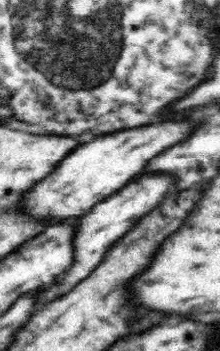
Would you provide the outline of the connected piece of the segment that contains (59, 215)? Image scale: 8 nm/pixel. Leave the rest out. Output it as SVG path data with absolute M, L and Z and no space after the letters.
M164 121L158 125L146 125L146 127L138 127L138 129L126 129L126 131L102 135L102 137L94 139L92 143L78 147L74 153L70 153L66 159L62 159L60 167L56 167L44 181L40 181L34 189L26 192L23 209L25 209L25 213L36 219L44 219L44 217L46 219L68 220L68 217L79 219L90 211L91 207L100 203L100 199L106 199L108 195L120 191L120 187L128 185L144 169L144 163L148 163L148 159L160 155L160 151L164 151L164 147L172 147L172 143L180 143L180 139L184 139L184 135L188 135L188 131L192 131L192 123Z

